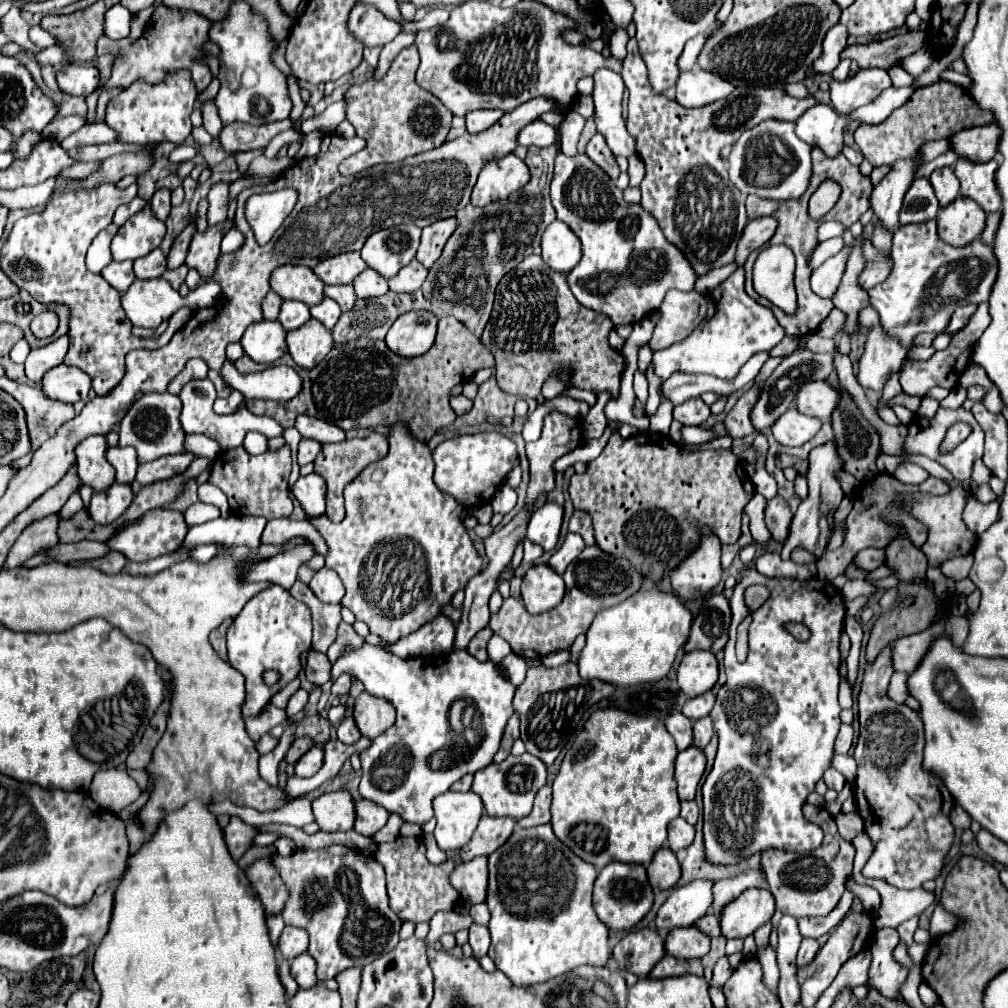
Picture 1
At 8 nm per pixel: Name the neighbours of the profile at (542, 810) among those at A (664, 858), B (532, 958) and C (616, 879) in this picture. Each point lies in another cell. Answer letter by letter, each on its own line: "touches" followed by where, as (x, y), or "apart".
A: apart
B: touches (532, 826)
C: apart

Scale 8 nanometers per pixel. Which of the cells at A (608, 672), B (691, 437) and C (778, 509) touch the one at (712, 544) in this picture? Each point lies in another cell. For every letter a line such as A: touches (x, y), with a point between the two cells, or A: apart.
A: touches (676, 595)
B: apart
C: apart

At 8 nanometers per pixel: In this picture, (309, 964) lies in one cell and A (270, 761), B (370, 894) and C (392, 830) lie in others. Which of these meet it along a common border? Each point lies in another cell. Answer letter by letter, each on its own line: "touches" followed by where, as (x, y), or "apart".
A: apart
B: touches (315, 964)
C: apart

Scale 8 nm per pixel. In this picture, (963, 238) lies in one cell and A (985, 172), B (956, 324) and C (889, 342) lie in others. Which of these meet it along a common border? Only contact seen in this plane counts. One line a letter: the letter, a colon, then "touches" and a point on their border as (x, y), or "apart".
A: touches (974, 201)
B: apart
C: apart

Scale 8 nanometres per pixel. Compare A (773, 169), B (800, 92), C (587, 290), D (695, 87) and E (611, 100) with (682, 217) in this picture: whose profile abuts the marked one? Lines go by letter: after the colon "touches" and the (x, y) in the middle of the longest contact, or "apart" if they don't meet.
A: touches (771, 118)
B: touches (795, 96)
C: touches (669, 240)
D: touches (704, 104)
E: touches (631, 134)

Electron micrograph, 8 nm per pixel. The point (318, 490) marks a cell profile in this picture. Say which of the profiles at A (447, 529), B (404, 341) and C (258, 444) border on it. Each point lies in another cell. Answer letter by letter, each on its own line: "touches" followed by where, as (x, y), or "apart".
A: touches (318, 517)
B: apart
C: apart

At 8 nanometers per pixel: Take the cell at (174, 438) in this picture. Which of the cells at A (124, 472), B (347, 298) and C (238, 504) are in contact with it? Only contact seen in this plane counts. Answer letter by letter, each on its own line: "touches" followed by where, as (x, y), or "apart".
A: touches (132, 447)
B: apart
C: apart

